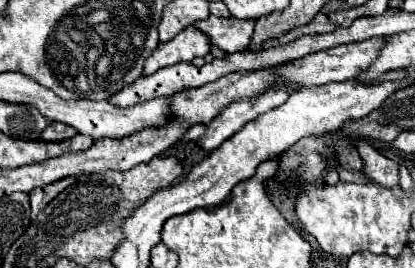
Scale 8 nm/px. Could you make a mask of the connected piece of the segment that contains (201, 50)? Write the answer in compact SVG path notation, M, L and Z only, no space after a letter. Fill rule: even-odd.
M188 26L176 38L166 44L160 44L144 66L144 74L154 74L164 66L172 66L178 62L190 62L196 56L206 56L210 52L208 36L196 26Z

